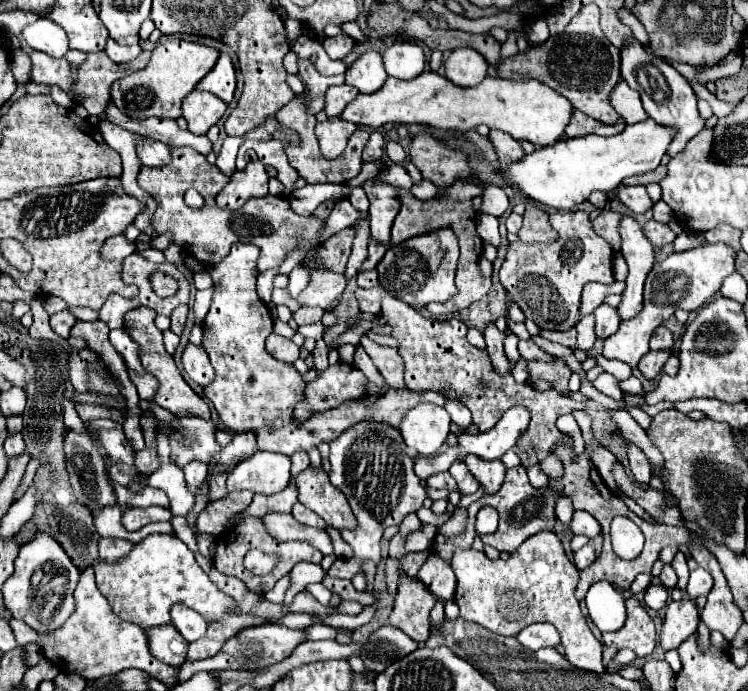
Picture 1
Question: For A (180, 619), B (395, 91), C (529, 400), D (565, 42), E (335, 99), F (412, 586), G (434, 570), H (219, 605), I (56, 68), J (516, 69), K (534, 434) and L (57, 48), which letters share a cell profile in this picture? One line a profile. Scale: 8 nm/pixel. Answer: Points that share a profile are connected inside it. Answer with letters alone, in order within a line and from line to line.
A
B
C K
D J
E
F
G
H
I
L

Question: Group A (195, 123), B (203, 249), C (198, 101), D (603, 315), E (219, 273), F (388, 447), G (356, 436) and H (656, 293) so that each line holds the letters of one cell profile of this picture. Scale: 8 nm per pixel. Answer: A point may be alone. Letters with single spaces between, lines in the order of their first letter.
A C
B
D
E
F G
H

